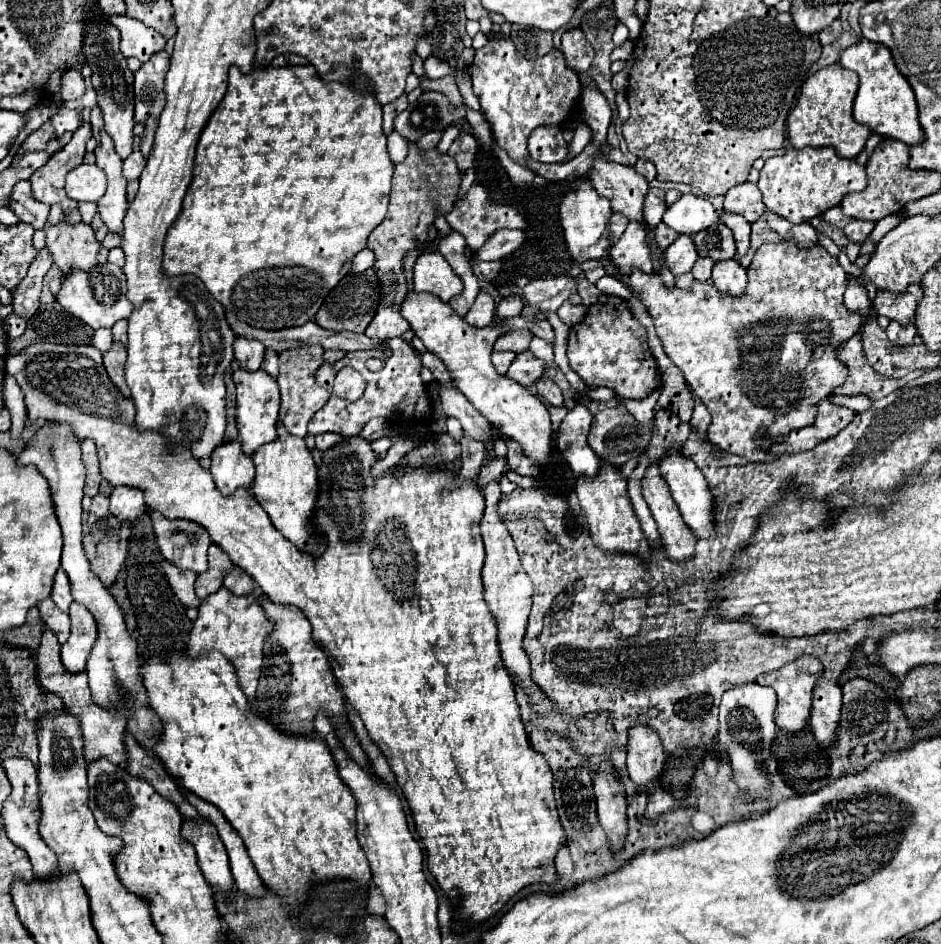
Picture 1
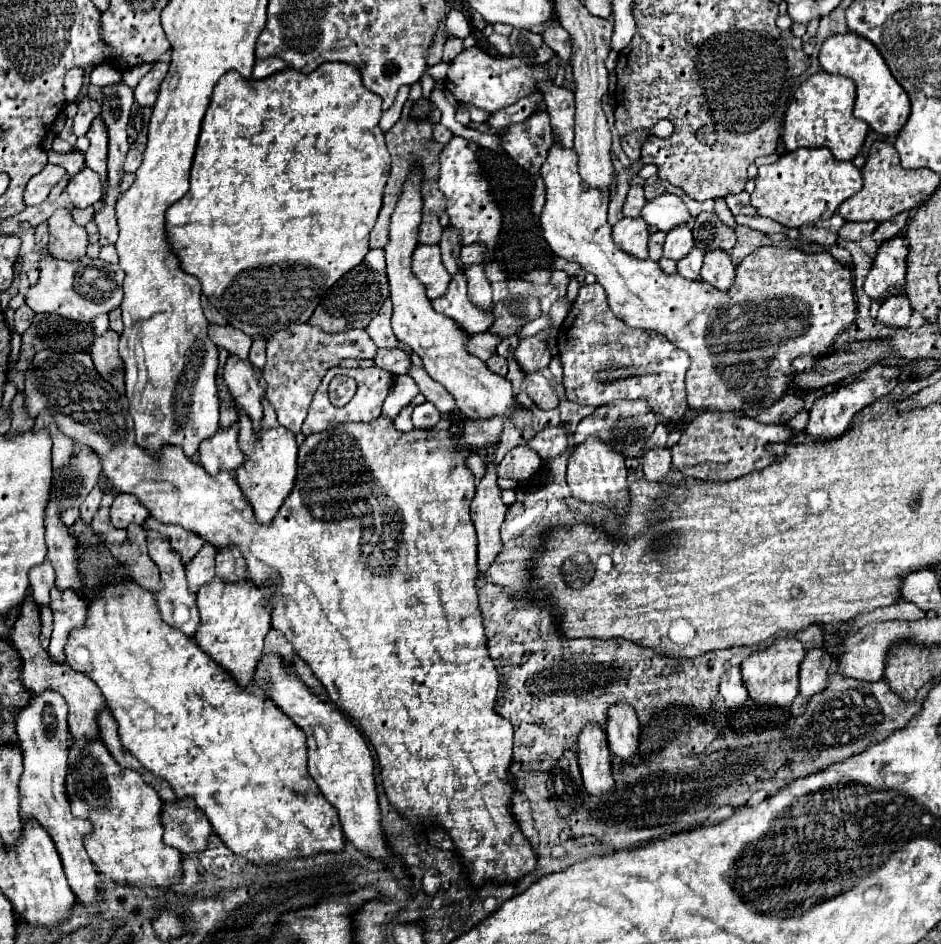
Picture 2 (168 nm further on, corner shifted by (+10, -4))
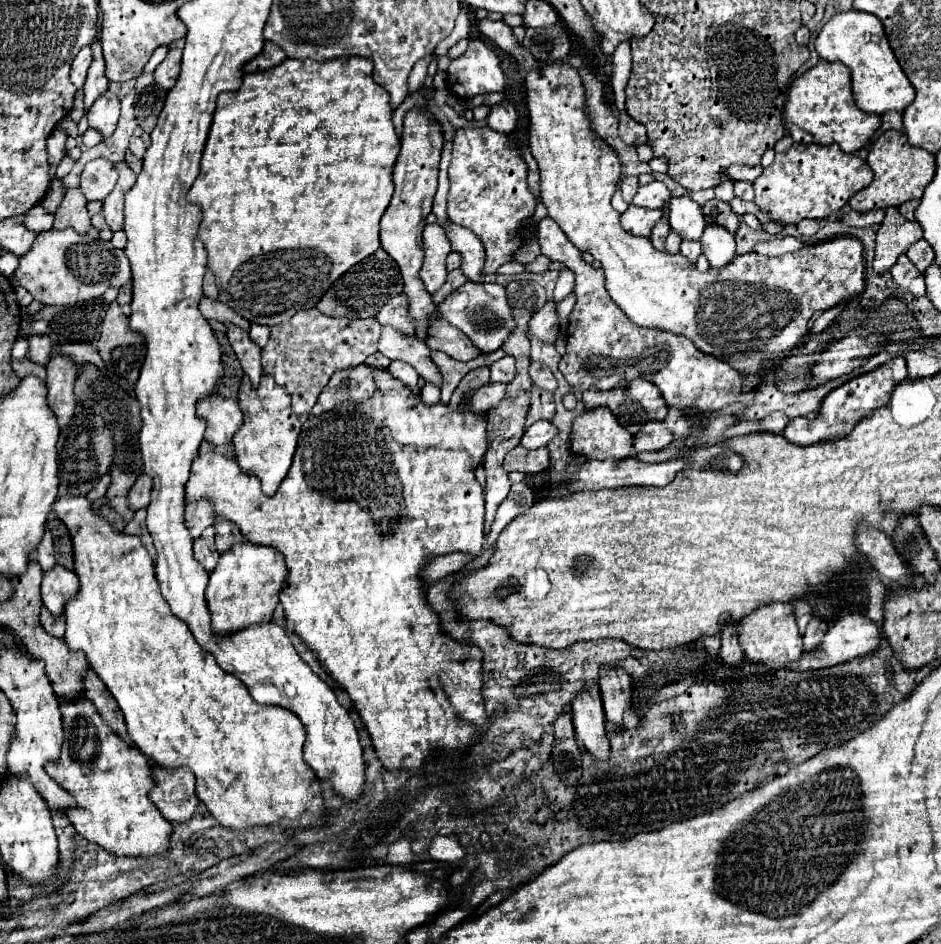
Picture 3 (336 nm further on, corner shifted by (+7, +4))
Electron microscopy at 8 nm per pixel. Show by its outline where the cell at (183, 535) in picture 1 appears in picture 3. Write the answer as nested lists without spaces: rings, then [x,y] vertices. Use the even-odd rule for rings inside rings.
[[[199,500],[199,504],[189,504],[185,508],[185,526],[193,538],[199,538],[207,526],[213,526],[213,522],[215,516],[207,500]]]

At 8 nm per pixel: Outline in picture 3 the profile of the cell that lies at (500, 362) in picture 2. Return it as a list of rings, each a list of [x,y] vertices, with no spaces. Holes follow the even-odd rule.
[[[505,356],[497,362],[493,362],[491,366],[491,382],[511,382],[515,376],[515,358]]]

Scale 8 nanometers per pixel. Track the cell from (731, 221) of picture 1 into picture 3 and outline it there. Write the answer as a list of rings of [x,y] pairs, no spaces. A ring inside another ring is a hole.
[[[725,180],[721,186],[717,186],[715,198],[719,198],[721,202],[731,202],[733,200],[733,180]]]

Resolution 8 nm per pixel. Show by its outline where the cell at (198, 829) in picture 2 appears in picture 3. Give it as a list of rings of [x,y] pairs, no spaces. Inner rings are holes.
[[[155,768],[153,778],[155,786],[151,790],[151,800],[161,812],[161,816],[171,824],[189,822],[199,806],[193,772],[187,768]]]

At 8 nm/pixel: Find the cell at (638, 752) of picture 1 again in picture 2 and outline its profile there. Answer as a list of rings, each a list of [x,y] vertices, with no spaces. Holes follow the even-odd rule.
[[[616,704],[608,710],[606,734],[612,754],[620,756],[624,762],[632,762],[632,756],[638,748],[640,724],[630,704]]]

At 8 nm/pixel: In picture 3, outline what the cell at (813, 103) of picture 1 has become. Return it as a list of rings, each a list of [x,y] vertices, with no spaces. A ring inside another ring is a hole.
[[[821,60],[817,66],[797,76],[789,88],[789,98],[785,104],[785,126],[791,138],[799,144],[839,144],[843,152],[853,154],[863,148],[875,130],[881,126],[881,116],[865,114],[857,108],[853,98],[851,70],[841,62]]]

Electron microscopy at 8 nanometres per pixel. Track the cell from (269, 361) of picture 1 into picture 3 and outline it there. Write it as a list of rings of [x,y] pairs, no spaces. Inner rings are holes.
[[[251,326],[251,330],[249,330],[249,336],[251,336],[251,340],[257,344],[257,346],[261,346],[261,348],[265,348],[265,344],[267,344],[267,340],[269,340],[269,330],[271,328],[267,328],[267,326]]]

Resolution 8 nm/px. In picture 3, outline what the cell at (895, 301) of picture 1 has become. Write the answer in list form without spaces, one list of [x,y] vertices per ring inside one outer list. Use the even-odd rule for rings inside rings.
[[[897,208],[885,210],[885,220],[877,230],[877,246],[873,270],[875,274],[889,272],[889,268],[899,260],[901,254],[909,250],[911,244],[923,238],[923,228],[919,222],[903,220]]]

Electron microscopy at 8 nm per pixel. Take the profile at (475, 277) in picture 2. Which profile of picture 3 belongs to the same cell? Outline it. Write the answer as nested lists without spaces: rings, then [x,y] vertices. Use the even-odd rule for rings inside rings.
[[[449,224],[447,238],[451,240],[451,246],[455,252],[461,252],[463,262],[461,270],[467,276],[469,282],[483,282],[483,264],[485,264],[485,248],[481,240],[467,228],[459,224]]]

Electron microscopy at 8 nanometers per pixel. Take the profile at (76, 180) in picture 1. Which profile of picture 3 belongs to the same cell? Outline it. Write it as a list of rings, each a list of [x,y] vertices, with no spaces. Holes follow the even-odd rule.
[[[97,158],[85,166],[81,172],[79,188],[87,200],[105,200],[117,182],[117,172],[113,164],[105,158]]]

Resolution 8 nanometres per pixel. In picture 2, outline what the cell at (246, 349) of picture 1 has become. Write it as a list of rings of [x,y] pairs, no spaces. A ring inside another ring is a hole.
[[[208,324],[208,336],[216,346],[226,348],[230,354],[240,356],[242,360],[248,358],[248,350],[252,344],[252,336],[240,332],[238,328],[232,328],[230,324],[218,326],[218,324]]]

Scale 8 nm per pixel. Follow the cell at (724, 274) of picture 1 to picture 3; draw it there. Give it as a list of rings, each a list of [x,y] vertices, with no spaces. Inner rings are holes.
[[[707,226],[701,236],[701,246],[713,270],[725,268],[735,258],[735,238],[725,228]]]

